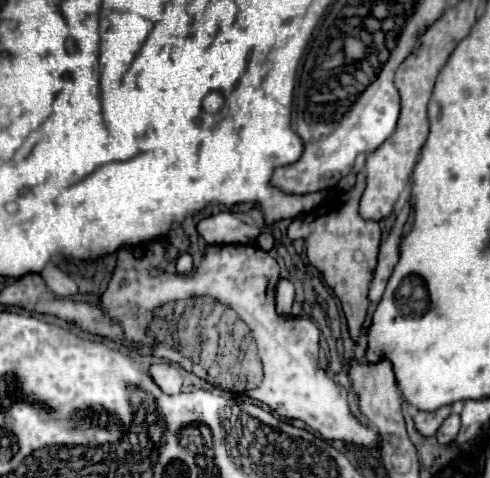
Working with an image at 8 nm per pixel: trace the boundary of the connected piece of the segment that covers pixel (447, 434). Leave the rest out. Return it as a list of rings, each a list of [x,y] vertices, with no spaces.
[[[451,414],[451,416],[441,424],[441,428],[439,428],[439,432],[437,432],[437,440],[439,440],[441,444],[453,442],[453,440],[457,438],[457,434],[459,434],[459,428],[461,428],[461,418],[459,418],[459,414]]]

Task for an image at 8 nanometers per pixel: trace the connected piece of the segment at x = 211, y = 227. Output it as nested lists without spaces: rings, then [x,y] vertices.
[[[229,212],[201,220],[197,230],[207,244],[257,244],[257,236],[265,232],[261,226],[249,226]]]

